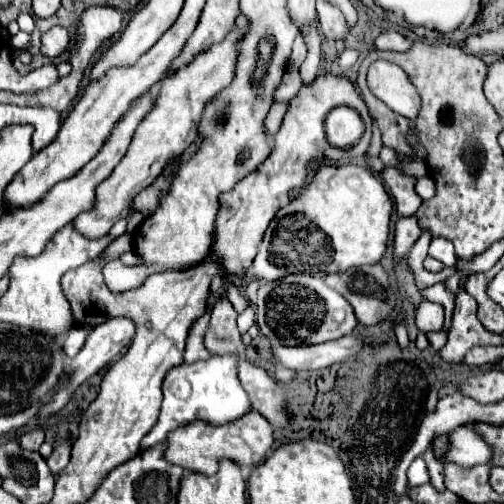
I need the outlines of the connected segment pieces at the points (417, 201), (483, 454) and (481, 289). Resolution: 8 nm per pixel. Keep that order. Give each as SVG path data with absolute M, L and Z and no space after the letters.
M389 166L383 170L383 180L385 180L385 184L389 186L389 190L395 198L397 214L399 216L413 216L423 202L413 190L415 180L401 176L395 168L389 168Z
M459 426L453 432L449 432L451 450L445 456L445 462L455 462L459 466L475 466L483 464L491 458L491 448L477 436L473 430Z
M475 274L467 282L467 292L479 302L479 306L487 306L487 302L491 302L487 294L489 282L491 282L491 274Z

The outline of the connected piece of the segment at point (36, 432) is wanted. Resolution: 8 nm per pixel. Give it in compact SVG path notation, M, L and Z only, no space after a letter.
M35 426L27 432L21 434L21 448L27 448L27 450L39 450L39 446L43 444L45 440L45 430L41 426Z

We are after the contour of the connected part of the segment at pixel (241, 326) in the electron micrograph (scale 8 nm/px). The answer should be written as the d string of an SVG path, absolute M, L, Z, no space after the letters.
M248 307L237 317L237 326L241 334L248 332L250 327L255 323L255 313Z

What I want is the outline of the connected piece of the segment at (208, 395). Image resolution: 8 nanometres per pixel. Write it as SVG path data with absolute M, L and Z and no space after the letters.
M213 354L207 360L197 360L193 364L179 364L167 372L163 380L163 408L157 420L157 426L141 440L141 450L147 450L161 440L165 434L175 430L181 424L193 420L207 420L211 424L227 424L235 418L241 418L251 410L251 402L239 384L237 366L241 354Z

